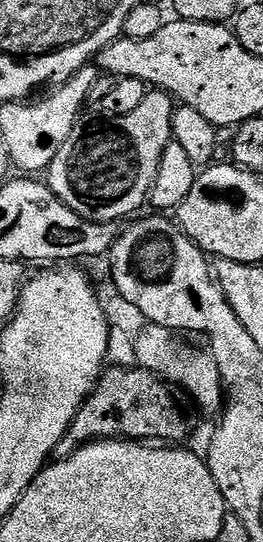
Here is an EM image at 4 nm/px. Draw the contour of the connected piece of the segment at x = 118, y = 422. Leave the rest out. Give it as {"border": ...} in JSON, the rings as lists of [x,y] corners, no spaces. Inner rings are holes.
{"border":[[[139,365],[131,366],[109,366],[101,374],[99,383],[92,390],[92,396],[82,405],[66,437],[56,446],[56,459],[65,459],[77,447],[101,439],[163,441],[168,445],[181,442],[180,438],[184,435],[184,415],[176,408],[176,403],[168,392],[169,384],[159,375],[153,375]]]}

